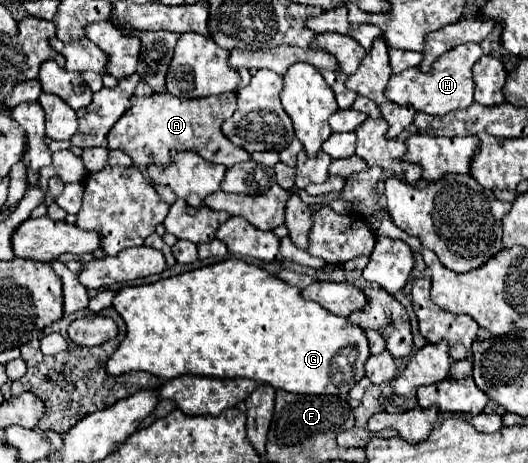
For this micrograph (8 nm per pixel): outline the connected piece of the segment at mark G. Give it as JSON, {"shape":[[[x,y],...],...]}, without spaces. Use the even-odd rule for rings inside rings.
{"shape":[[[225,259],[195,271],[187,271],[157,283],[121,287],[113,307],[127,325],[127,335],[105,363],[113,377],[129,371],[147,371],[159,379],[185,373],[205,377],[245,377],[269,383],[275,389],[303,395],[347,395],[365,375],[363,365],[369,357],[367,337],[345,317],[337,317],[315,301],[305,301],[297,287],[283,283],[265,269],[241,259]]]}

